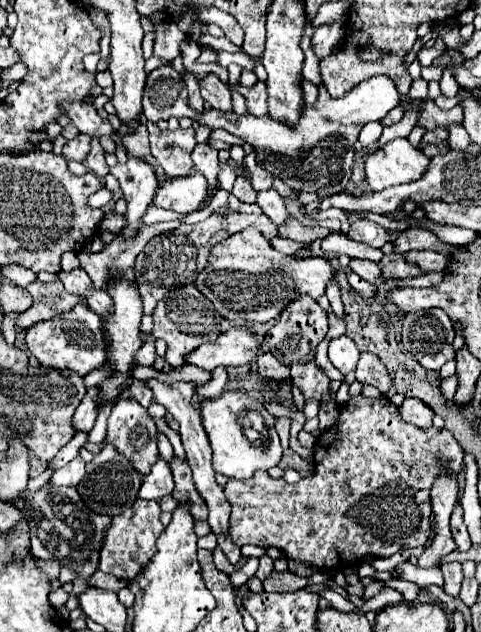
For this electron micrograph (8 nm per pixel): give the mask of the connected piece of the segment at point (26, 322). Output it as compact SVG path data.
M34 281L26 289L30 293L34 293L34 305L16 319L16 327L22 331L40 323L40 321L46 321L46 319L52 319L60 313L66 313L76 303L86 303L84 297L76 297L76 295L66 293L62 283L58 283L58 281L52 281L52 283Z

